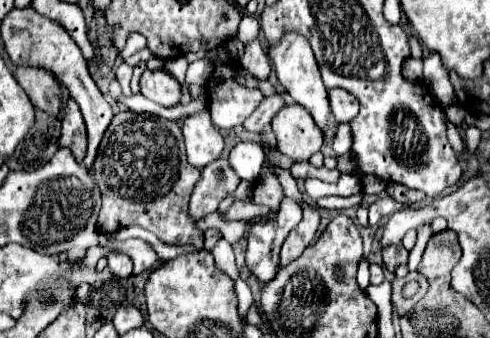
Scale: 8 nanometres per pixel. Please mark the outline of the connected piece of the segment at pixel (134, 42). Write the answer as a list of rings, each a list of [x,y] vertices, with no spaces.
[[[131,32],[131,34],[127,36],[125,48],[123,48],[123,50],[117,50],[117,52],[119,52],[121,58],[127,58],[127,56],[135,54],[135,52],[141,50],[141,48],[145,48],[145,36],[141,36],[139,32]]]

